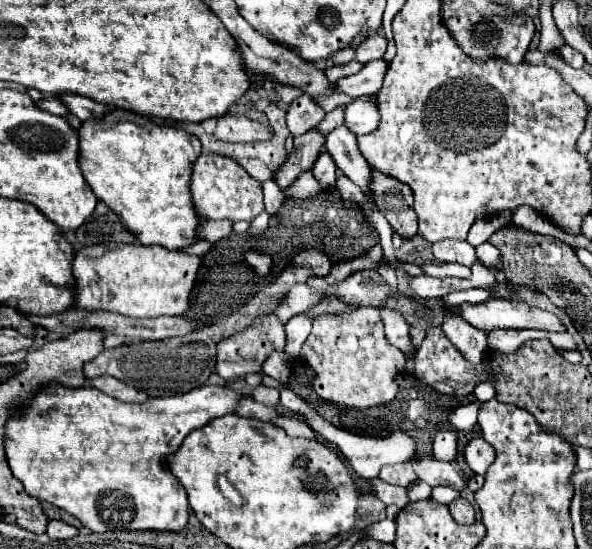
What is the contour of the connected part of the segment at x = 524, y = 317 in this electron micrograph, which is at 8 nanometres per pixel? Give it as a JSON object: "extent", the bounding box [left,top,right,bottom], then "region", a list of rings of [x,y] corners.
{"extent":[449,298,567,332],"region":[[[493,298],[487,304],[479,304],[479,306],[463,304],[459,308],[449,308],[449,310],[459,310],[469,324],[485,332],[491,332],[497,328],[503,328],[503,330],[539,328],[547,332],[567,330],[567,326],[555,314],[529,306],[525,302],[505,302],[505,300]]]}

